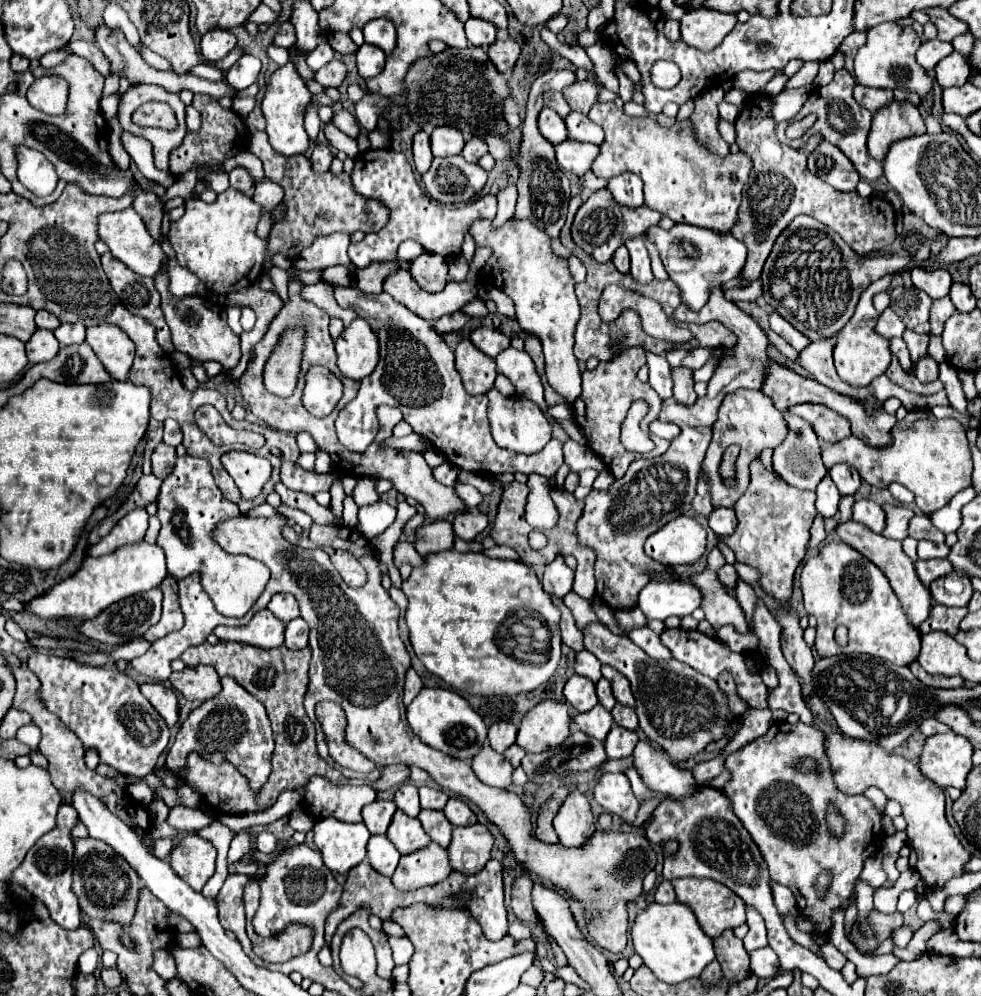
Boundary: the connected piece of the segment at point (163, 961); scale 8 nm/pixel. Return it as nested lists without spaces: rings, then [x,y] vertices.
[[[155,952],[155,972],[159,972],[165,980],[173,980],[177,978],[177,968],[173,962],[171,952]]]

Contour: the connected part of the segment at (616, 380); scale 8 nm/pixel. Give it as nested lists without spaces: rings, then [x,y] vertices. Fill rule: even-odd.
[[[631,348],[631,350],[625,350],[621,356],[617,356],[611,362],[601,362],[597,366],[597,370],[593,370],[593,372],[585,370],[583,372],[583,392],[581,392],[579,400],[573,404],[573,408],[577,408],[575,420],[579,422],[583,434],[587,436],[589,448],[605,462],[605,466],[611,470],[611,474],[615,478],[621,478],[627,472],[629,464],[635,460],[635,454],[625,450],[621,440],[619,440],[621,424],[627,416],[631,402],[639,400],[639,398],[647,400],[649,406],[651,406],[651,412],[649,412],[651,420],[657,420],[661,404],[663,404],[663,400],[657,396],[657,392],[649,384],[639,382],[637,372],[643,364],[647,364],[645,350],[641,350],[641,348],[633,350]],[[581,406],[583,406],[583,410],[581,410]],[[583,412],[585,412],[585,424],[583,424]]]

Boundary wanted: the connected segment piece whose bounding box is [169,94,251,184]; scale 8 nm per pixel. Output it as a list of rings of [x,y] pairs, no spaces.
[[[195,94],[192,105],[201,112],[201,128],[197,132],[187,132],[187,136],[183,138],[181,146],[177,146],[175,150],[171,150],[171,158],[169,158],[169,166],[171,166],[171,174],[173,176],[181,176],[185,172],[189,172],[191,168],[197,168],[197,180],[205,184],[205,176],[211,172],[223,172],[221,164],[239,154],[241,150],[249,148],[249,138],[251,132],[245,124],[245,120],[235,114],[233,110],[223,108],[218,101],[211,99],[207,95]]]

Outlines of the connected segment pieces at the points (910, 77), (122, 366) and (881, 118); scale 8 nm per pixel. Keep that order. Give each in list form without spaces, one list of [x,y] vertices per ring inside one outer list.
[[[887,22],[871,28],[871,32],[867,32],[867,44],[859,48],[855,56],[857,82],[873,88],[891,88],[891,90],[905,88],[917,92],[921,98],[927,96],[933,88],[933,80],[915,60],[915,52],[919,44],[921,40],[911,26],[899,26],[897,22]]]
[[[99,324],[87,328],[87,344],[93,348],[113,380],[127,380],[135,358],[135,344],[119,326]]]
[[[893,100],[873,114],[867,146],[873,158],[883,160],[891,142],[907,136],[917,136],[923,132],[925,132],[925,124],[919,108],[911,102]]]

